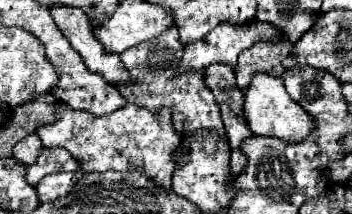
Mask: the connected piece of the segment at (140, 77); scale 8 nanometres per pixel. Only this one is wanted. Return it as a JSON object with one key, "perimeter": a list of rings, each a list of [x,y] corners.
{"perimeter":[[[175,27],[167,29],[163,35],[149,39],[147,43],[139,43],[121,55],[123,67],[129,71],[129,83],[117,85],[119,93],[141,107],[147,109],[161,109],[171,107],[173,109],[173,125],[179,135],[191,135],[195,129],[215,129],[217,133],[225,135],[225,127],[221,121],[219,107],[215,103],[215,97],[207,89],[201,71],[177,71],[179,59],[183,57],[183,43],[179,41],[179,33]]]}

